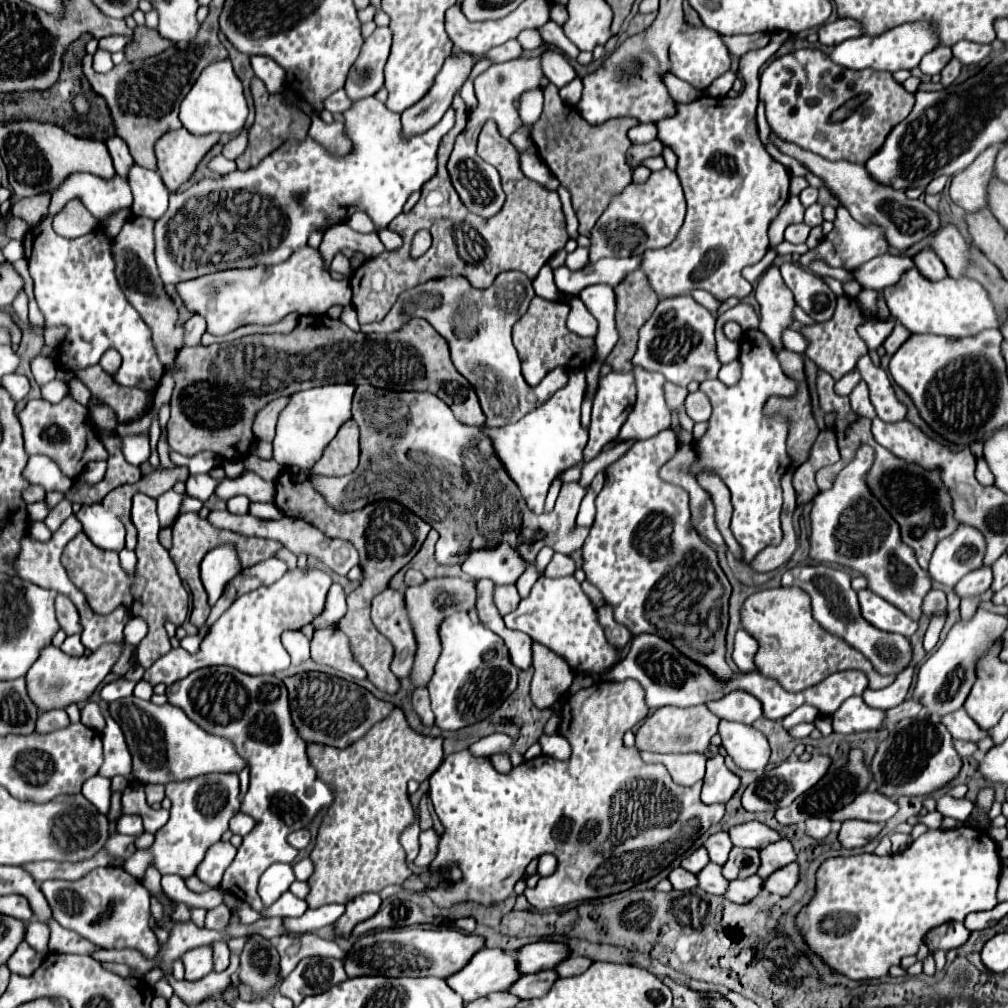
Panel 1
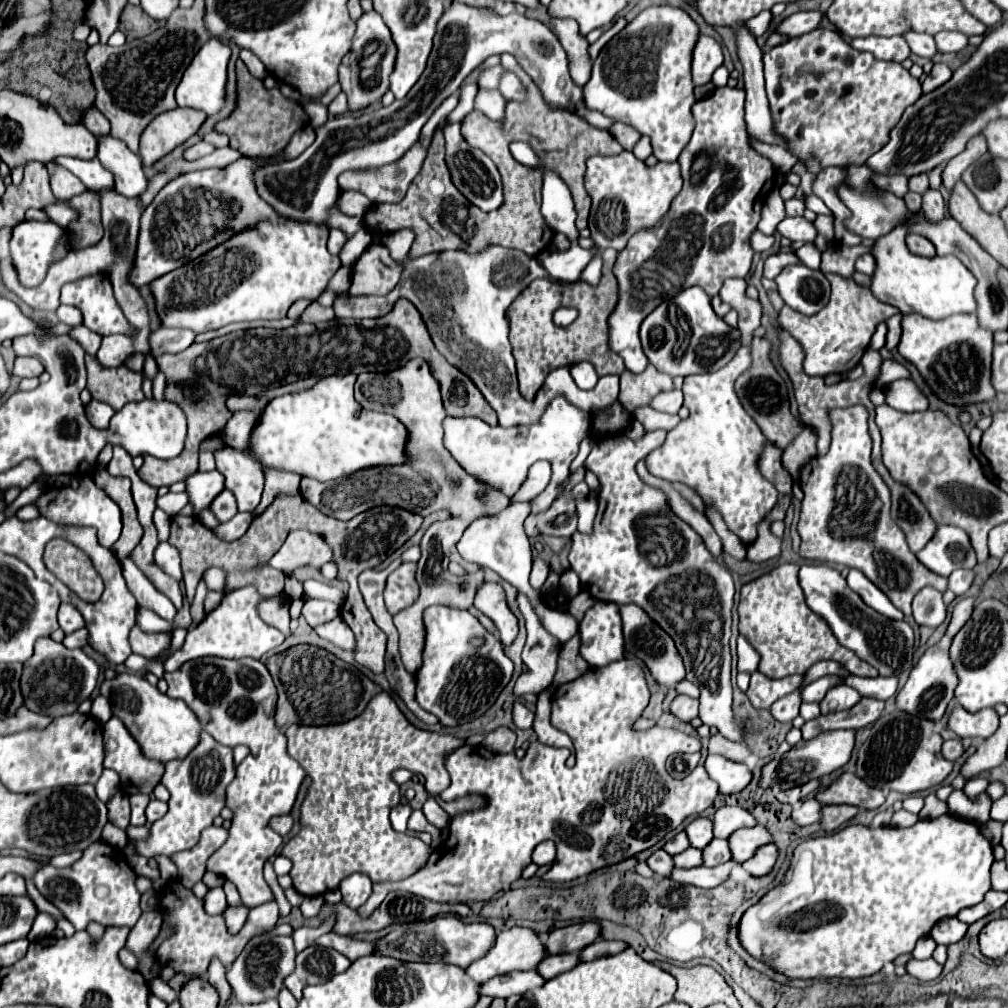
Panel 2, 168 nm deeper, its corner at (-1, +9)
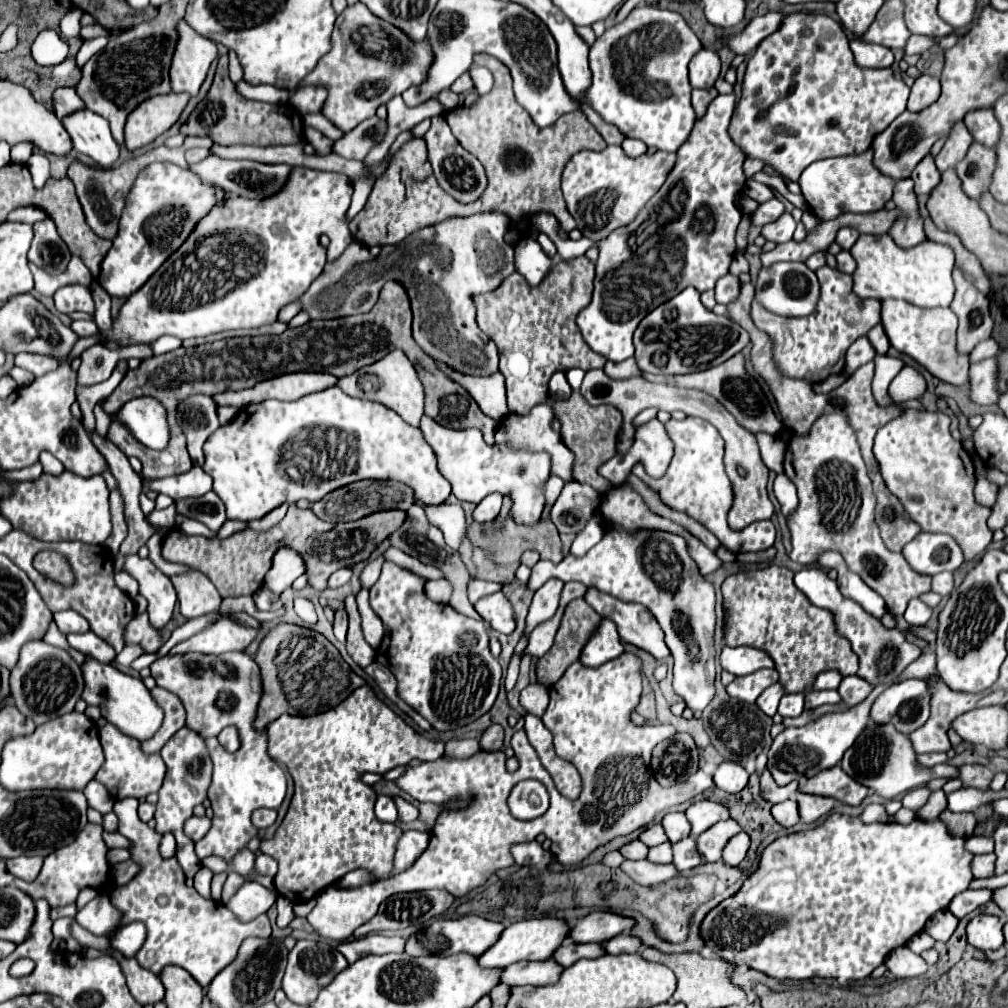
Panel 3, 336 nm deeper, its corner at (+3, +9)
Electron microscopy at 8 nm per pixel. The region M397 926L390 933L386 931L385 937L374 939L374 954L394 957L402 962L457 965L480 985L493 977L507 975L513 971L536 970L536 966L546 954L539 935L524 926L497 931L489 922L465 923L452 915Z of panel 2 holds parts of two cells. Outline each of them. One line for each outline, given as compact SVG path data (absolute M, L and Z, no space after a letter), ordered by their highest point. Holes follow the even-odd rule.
M434 917L426 921L397 924L393 931L384 933L385 937L374 939L374 954L394 957L402 962L446 963L466 970L468 965L488 953L495 943L496 928L489 922L465 923L458 917Z
M513 926L511 929L496 931L495 943L484 957L474 960L465 970L470 979L480 985L487 983L493 977L507 975L513 971L536 970L536 966L542 961L546 954L543 943L538 938L539 935L527 927Z

